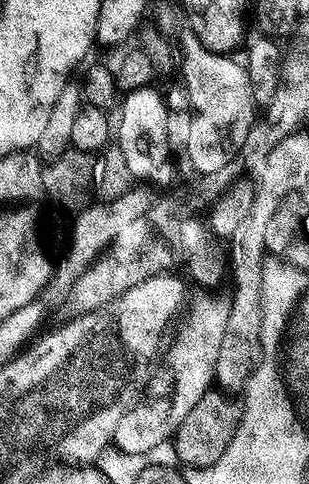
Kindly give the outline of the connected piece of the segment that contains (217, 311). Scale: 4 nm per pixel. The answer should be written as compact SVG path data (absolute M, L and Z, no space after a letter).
M217 297L196 299L187 319L187 330L176 337L171 350L170 347L166 350L165 360L158 372L152 376L141 404L121 415L121 423L117 423L113 438L116 448L129 455L144 456L153 452L162 441L170 442L174 438L185 422L185 417L212 388L211 380L216 380L218 351L221 348L221 339L224 338L225 325L229 320L229 311L226 300L220 301Z

